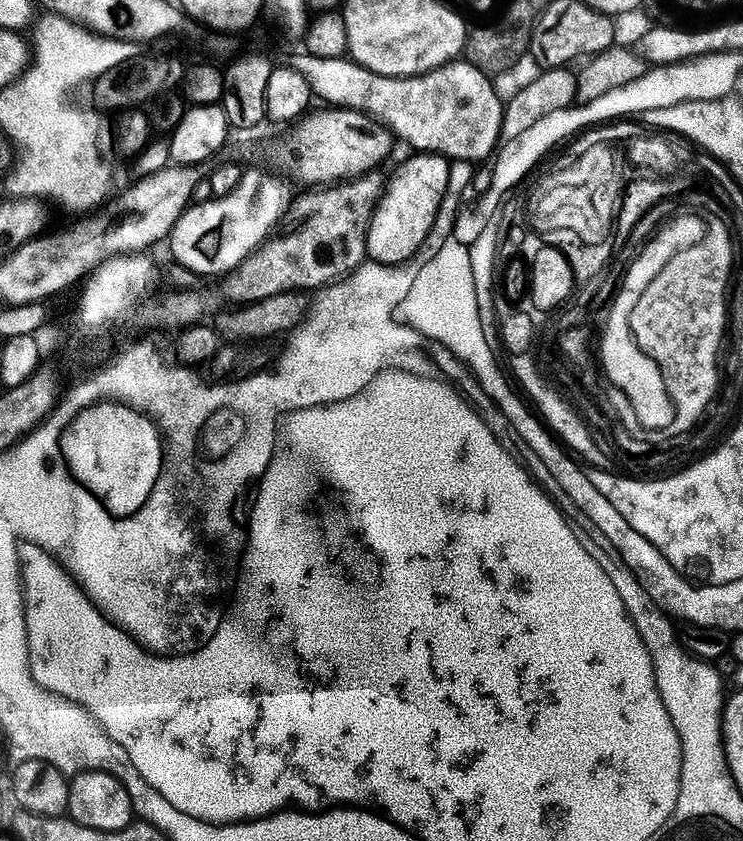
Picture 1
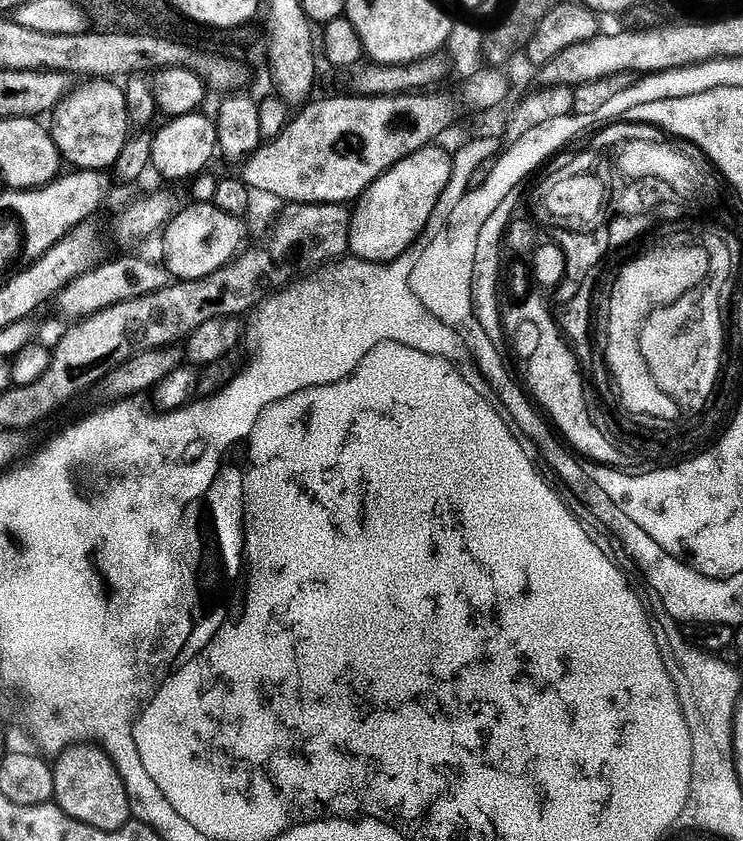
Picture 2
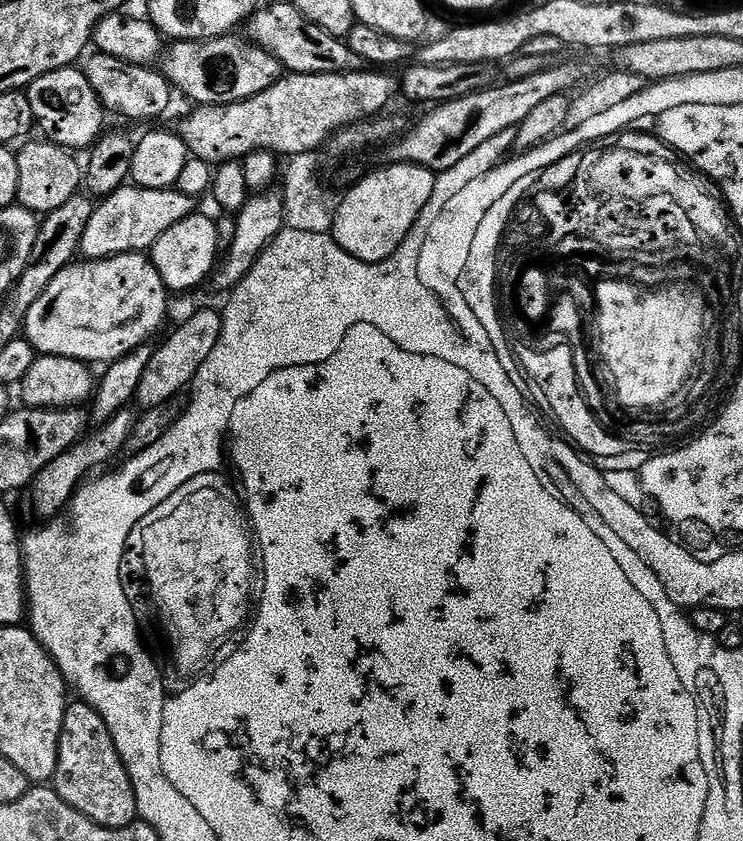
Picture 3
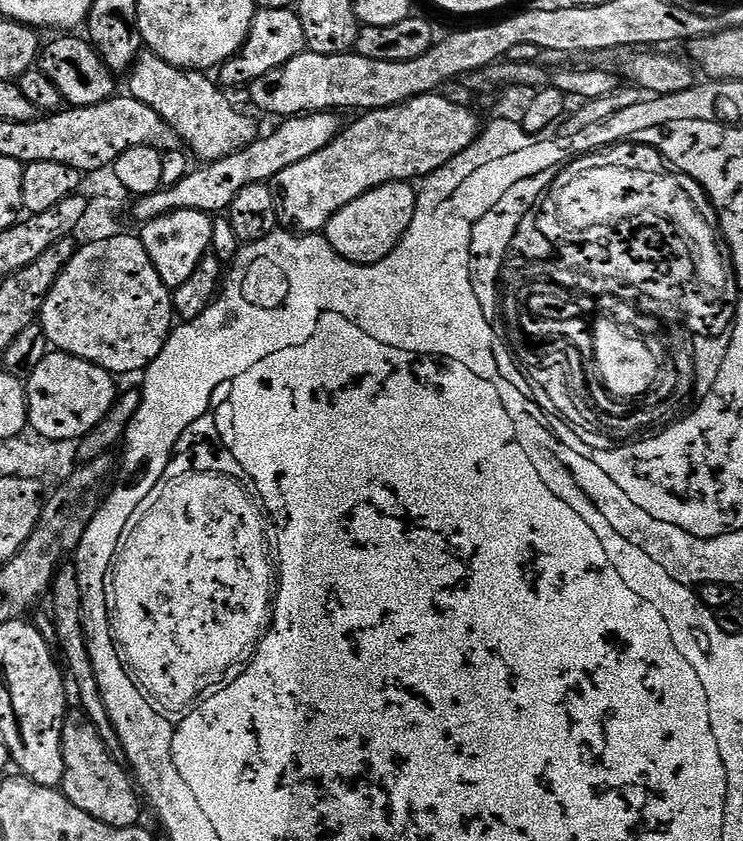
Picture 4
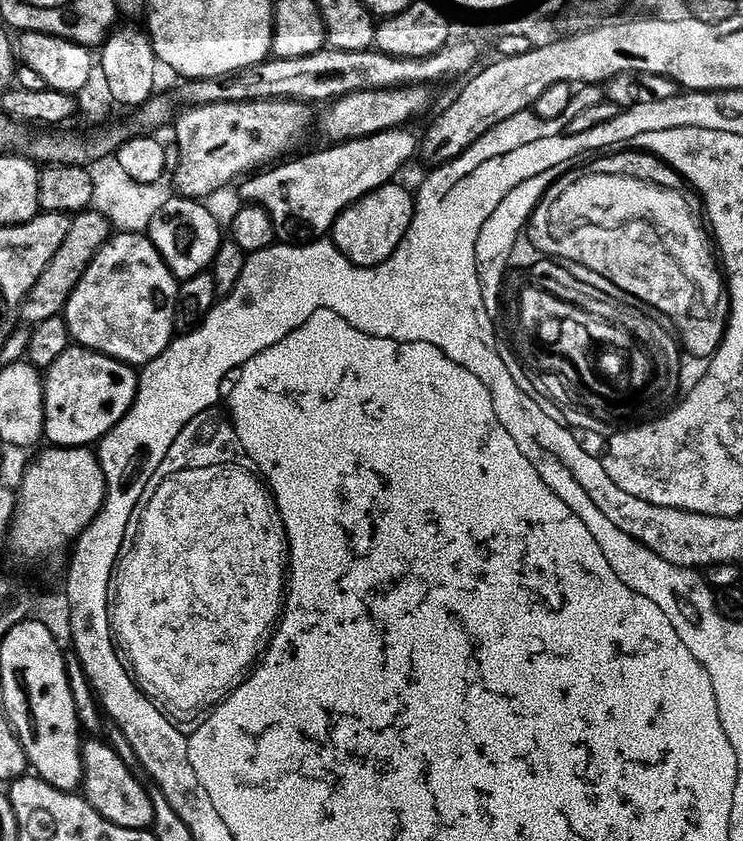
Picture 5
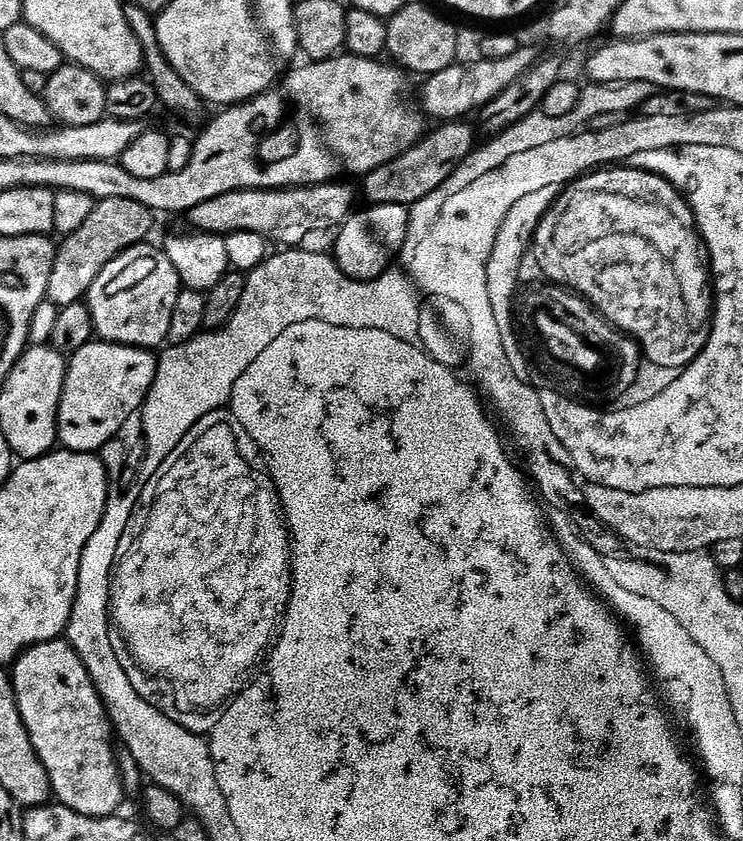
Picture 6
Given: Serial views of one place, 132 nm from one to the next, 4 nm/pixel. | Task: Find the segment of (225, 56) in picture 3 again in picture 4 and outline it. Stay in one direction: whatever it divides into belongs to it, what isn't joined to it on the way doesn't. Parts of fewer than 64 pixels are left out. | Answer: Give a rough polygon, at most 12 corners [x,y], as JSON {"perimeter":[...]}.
{"perimeter":[[292,8],[257,11],[248,41],[220,65],[225,89],[305,51]]}

